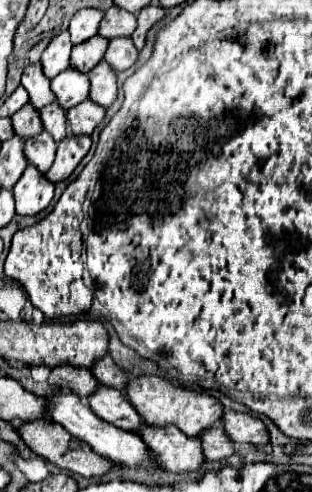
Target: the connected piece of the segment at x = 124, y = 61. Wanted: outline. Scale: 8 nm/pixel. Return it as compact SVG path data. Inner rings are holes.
M114 38L104 54L104 60L110 64L114 72L128 70L136 62L136 58L138 58L138 50L132 46L130 38Z

